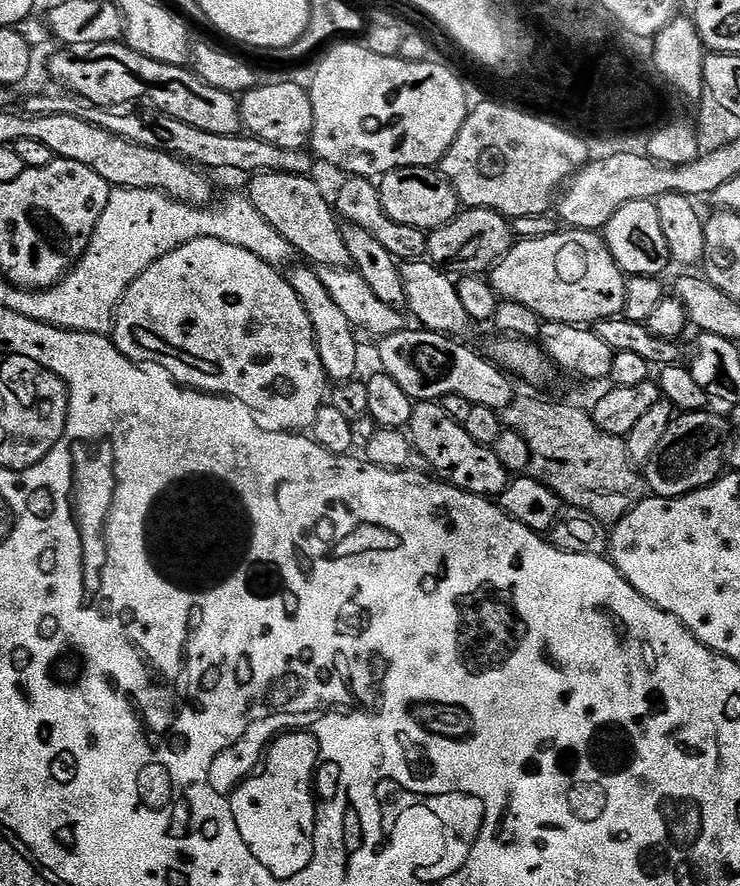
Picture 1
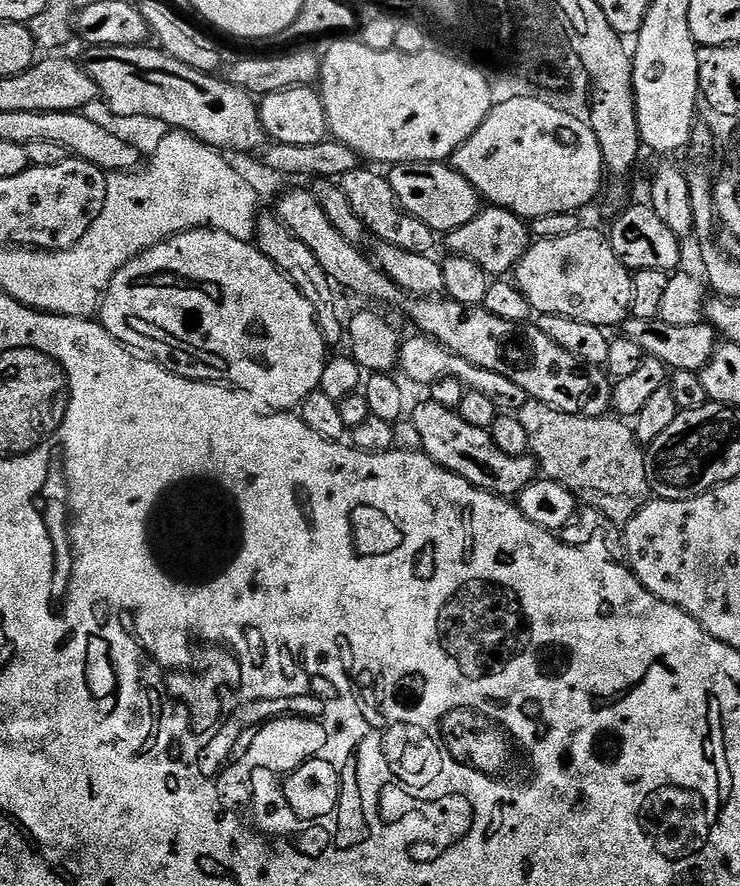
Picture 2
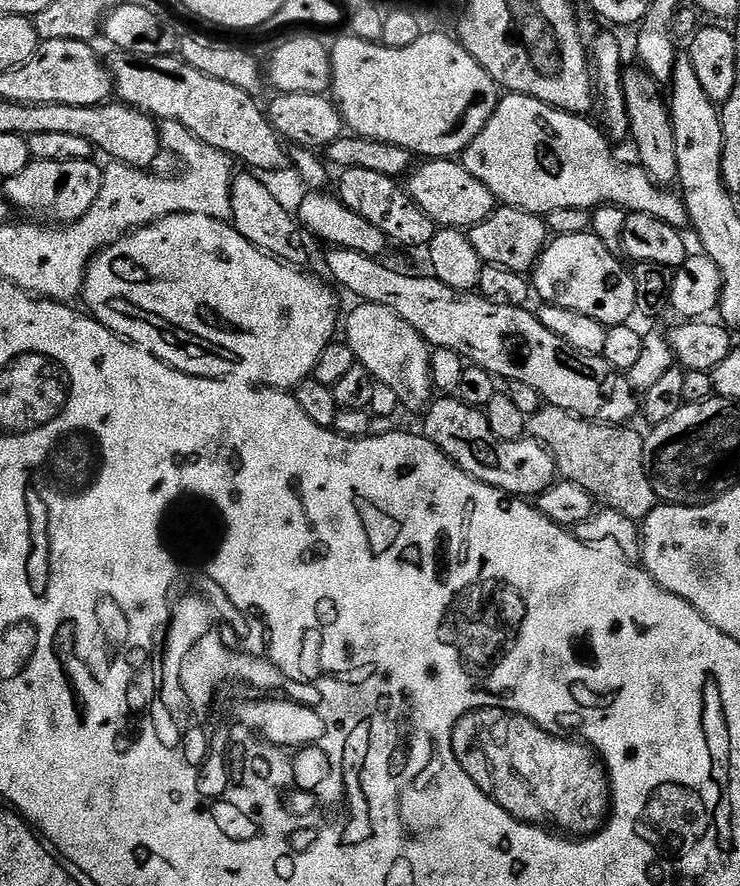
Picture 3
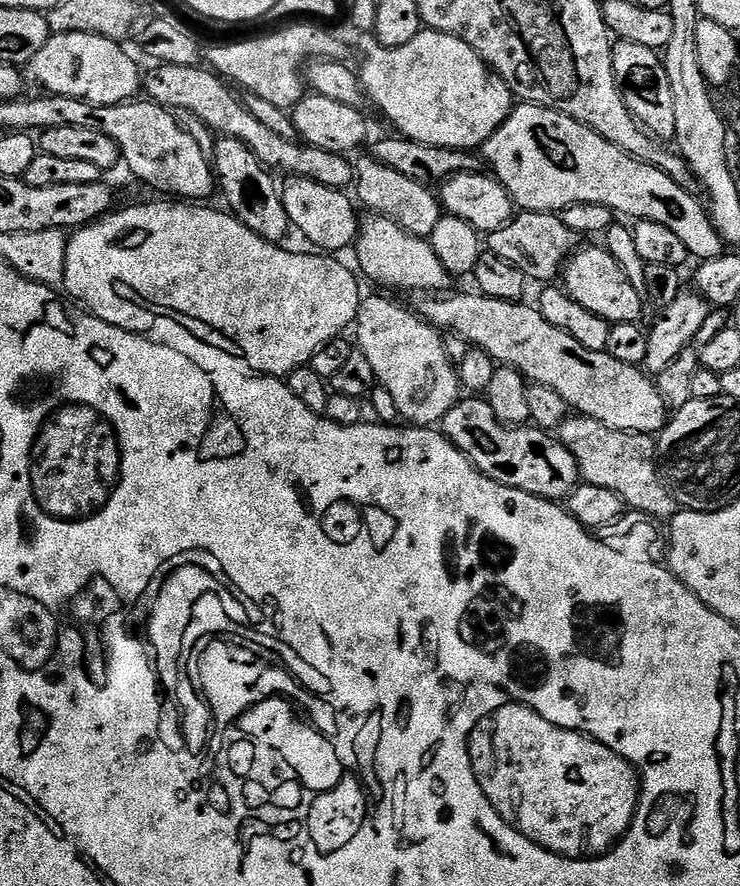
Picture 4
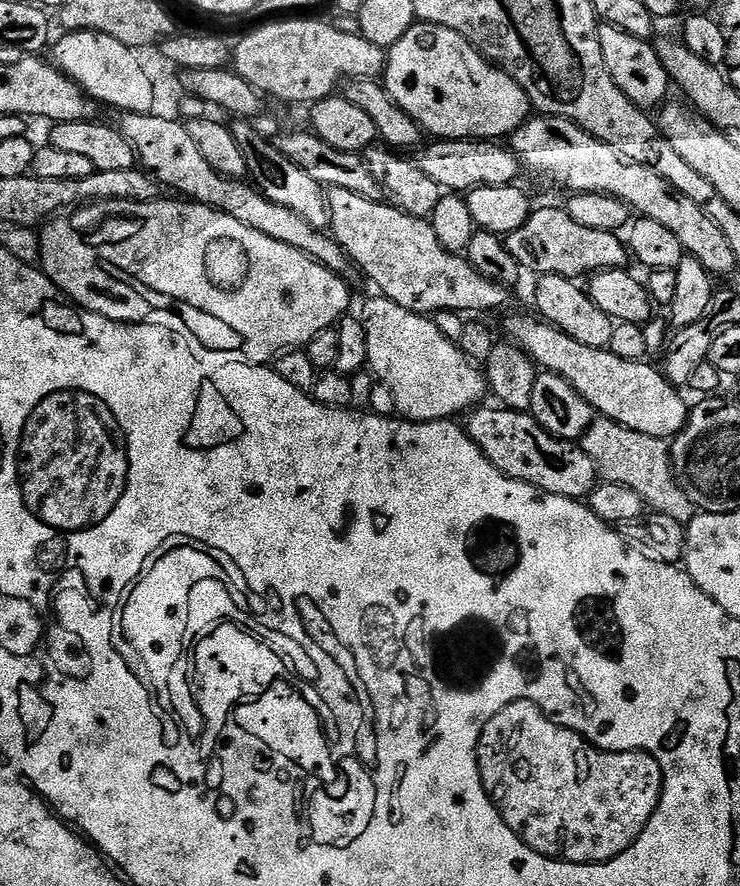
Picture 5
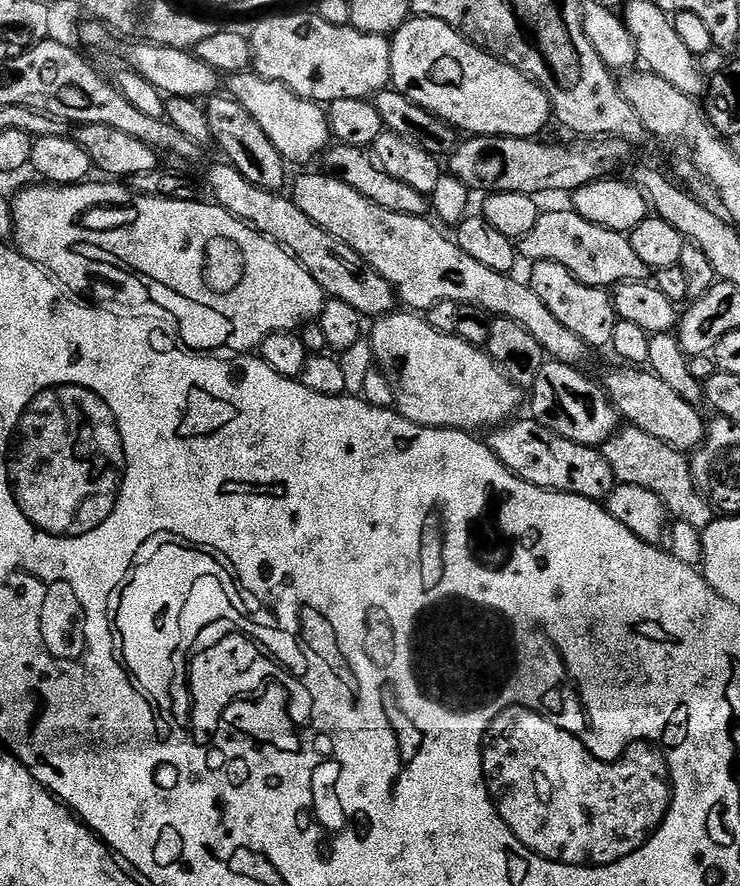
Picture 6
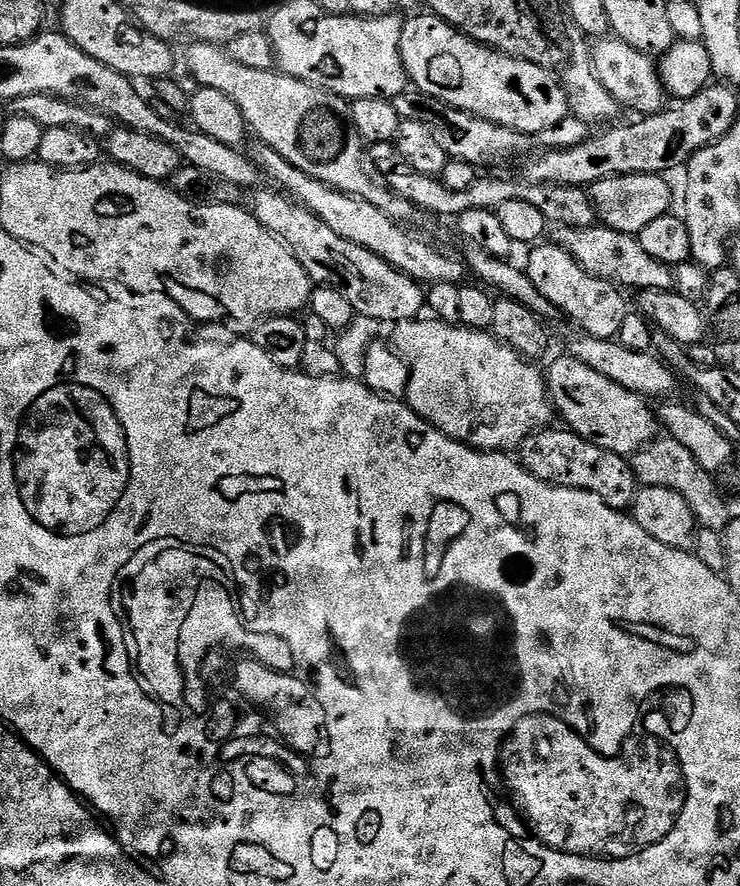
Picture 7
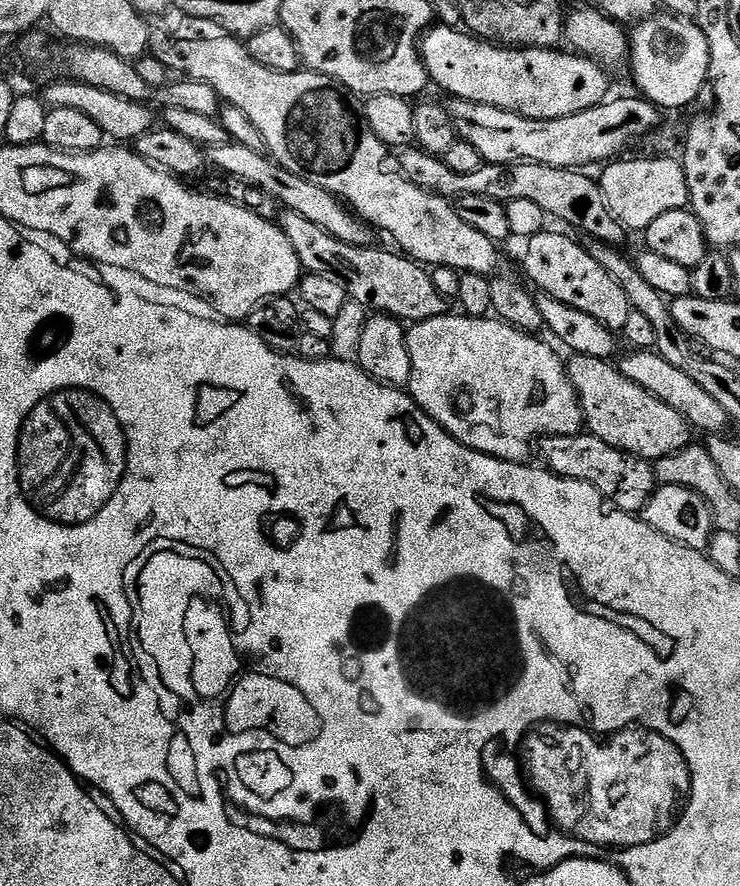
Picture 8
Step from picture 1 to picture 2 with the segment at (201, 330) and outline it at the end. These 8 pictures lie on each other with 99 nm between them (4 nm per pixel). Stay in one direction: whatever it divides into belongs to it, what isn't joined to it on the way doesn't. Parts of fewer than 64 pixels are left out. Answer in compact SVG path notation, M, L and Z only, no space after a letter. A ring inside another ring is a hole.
M194 228L191 232L177 232L169 240L154 245L150 250L139 252L134 259L126 262L126 266L122 266L114 274L114 278L100 302L98 318L104 326L104 330L112 335L112 339L120 341L121 345L127 345L129 349L152 357L165 369L175 372L177 377L223 382L233 389L241 388L242 391L249 392L257 400L257 402L255 401L257 405L265 404L265 406L260 406L273 412L291 413L293 410L299 409L306 394L319 389L324 363L330 359L330 348L322 338L322 330L316 321L314 306L310 306L310 302L306 302L302 293L277 270L274 262L270 262L270 258L266 258L260 252L255 243L239 240L216 228Z

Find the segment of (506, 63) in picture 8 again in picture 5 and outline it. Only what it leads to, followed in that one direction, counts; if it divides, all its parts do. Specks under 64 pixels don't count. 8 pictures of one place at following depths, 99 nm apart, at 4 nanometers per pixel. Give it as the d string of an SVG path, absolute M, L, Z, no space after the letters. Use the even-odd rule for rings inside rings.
M416 22L398 43L387 49L382 83L429 137L441 140L495 140L511 137L533 115L527 94L501 68L484 59L462 34L446 26Z

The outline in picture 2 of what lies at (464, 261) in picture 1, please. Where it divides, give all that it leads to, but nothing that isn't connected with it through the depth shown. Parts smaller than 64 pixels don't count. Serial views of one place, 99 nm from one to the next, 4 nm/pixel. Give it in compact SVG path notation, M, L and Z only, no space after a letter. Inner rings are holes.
M495 206L481 207L480 212L466 226L447 233L448 252L453 256L465 256L470 262L478 262L489 278L504 278L515 269L518 261L528 253L534 237L529 225L518 214Z

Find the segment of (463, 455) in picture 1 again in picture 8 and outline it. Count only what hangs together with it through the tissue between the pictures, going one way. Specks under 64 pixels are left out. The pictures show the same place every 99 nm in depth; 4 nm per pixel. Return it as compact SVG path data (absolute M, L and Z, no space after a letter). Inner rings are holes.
M591 434L546 436L539 441L547 471L567 480L586 482L604 495L614 507L633 514L643 513L646 502L657 490L656 470L651 460L644 460L621 448L612 448L602 438ZM548 463L548 464L547 464Z

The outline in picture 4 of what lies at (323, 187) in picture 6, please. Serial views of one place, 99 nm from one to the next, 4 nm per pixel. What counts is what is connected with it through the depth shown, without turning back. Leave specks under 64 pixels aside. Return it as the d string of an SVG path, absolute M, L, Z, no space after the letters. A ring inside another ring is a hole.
M371 214L363 217L360 234L356 237L354 253L360 263L359 271L369 276L384 288L397 288L400 292L420 292L416 294L440 294L454 284L454 278L438 262L431 243L423 236L412 236L402 230L390 218Z

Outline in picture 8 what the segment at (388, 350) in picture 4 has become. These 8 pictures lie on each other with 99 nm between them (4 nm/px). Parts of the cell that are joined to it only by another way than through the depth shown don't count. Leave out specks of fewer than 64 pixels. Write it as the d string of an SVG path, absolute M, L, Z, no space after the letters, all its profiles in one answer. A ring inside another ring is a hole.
M445 314L435 316L429 320L422 320L413 323L406 332L406 343L410 354L410 378L406 385L416 405L422 409L428 417L436 424L440 424L448 433L460 444L465 444L467 448L472 448L475 452L485 452L487 456L496 456L500 460L511 460L513 462L524 462L529 458L527 440L535 441L537 438L546 436L578 436L581 435L585 427L584 411L580 405L578 394L568 377L568 369L565 361L560 361L560 356L548 344L543 344L536 334L529 334L520 328L515 328L504 323L499 318L481 318L479 316L466 316L463 314Z

